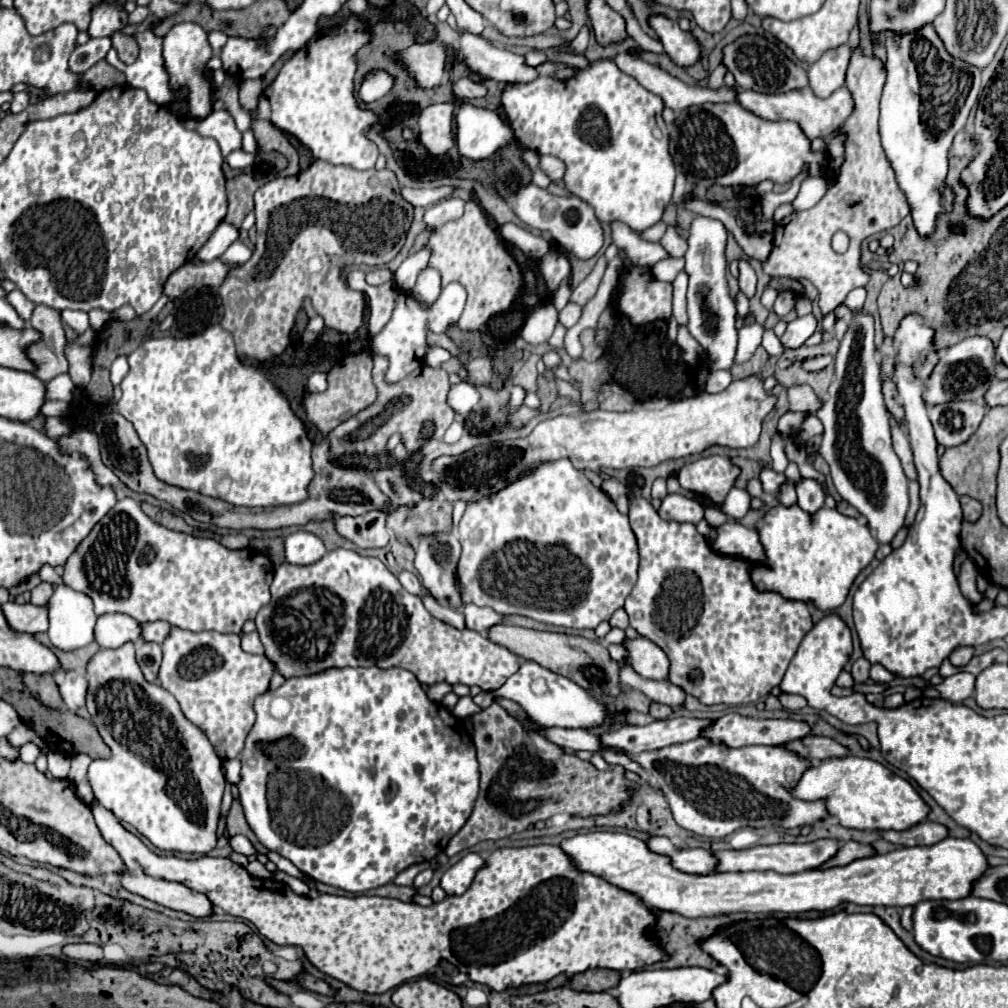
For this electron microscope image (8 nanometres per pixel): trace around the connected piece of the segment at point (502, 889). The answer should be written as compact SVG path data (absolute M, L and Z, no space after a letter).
M98 801L92 809L94 813L94 819L96 819L96 825L100 829L100 833L104 835L104 839L120 853L122 861L126 863L128 871L136 871L136 873L146 873L150 877L158 877L158 879L168 879L168 881L178 881L198 893L204 893L214 905L222 907L226 913L234 915L234 917L242 917L244 921L252 923L258 933L266 939L270 939L272 943L276 945L296 945L296 947L302 947L306 959L316 967L320 969L322 973L330 975L332 979L338 979L342 983L346 983L348 987L356 989L356 991L364 991L364 993L386 993L390 989L396 989L398 985L402 985L404 981L408 979L414 979L414 977L420 977L424 973L428 973L430 969L434 969L442 959L450 961L452 965L456 967L462 967L464 963L464 971L470 975L472 981L476 983L484 983L488 985L490 989L494 991L502 991L506 987L520 987L520 985L530 985L530 983L546 983L550 979L554 979L556 975L560 973L566 973L566 975L576 975L576 973L584 973L588 969L614 969L614 971L638 971L638 969L644 969L644 965L654 965L654 963L660 963L660 961L668 961L670 955L668 951L662 947L658 935L656 935L656 923L658 923L658 917L660 913L652 907L648 907L640 897L636 897L634 893L628 893L624 889L618 889L616 885L610 885L608 881L592 875L592 873L586 873L586 871L578 871L576 865L572 863L572 857L570 855L564 855L564 851L560 851L558 845L536 845L536 847L520 847L520 849L496 849L494 853L490 853L488 857L488 863L484 867L480 867L480 871L476 873L476 879L472 881L472 887L468 887L468 891L464 895L458 895L458 897L450 897L446 895L440 903L432 903L430 907L420 907L420 905L414 905L414 903L404 903L404 901L398 901L398 899L390 899L390 897L368 897L368 895L360 895L360 897L338 897L338 895L318 895L316 899L310 899L310 897L304 897L304 895L296 895L290 887L274 881L274 879L256 879L252 875L248 875L248 871L240 865L236 865L234 861L230 861L228 857L210 857L210 855L204 855L200 859L178 859L178 857L162 857L162 855L156 855L152 853L134 833L126 831L120 821L108 811L104 809Z

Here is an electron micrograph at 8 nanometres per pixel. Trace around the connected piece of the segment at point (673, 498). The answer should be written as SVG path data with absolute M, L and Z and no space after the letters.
M666 495L662 499L662 507L660 507L660 517L662 519L670 519L676 523L692 523L696 525L700 519L704 519L704 507L702 503L688 499L684 495Z

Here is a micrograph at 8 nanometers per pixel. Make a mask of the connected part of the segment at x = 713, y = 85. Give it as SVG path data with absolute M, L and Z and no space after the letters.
M720 63L709 75L706 87L708 87L708 89L712 89L712 91L716 91L716 89L722 89L722 87L724 87L724 75L726 72L726 67L723 63Z

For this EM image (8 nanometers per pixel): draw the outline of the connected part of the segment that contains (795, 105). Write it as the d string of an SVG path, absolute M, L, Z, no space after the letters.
M736 87L736 103L766 121L782 121L782 119L796 121L810 139L816 139L816 137L828 139L840 127L840 123L844 123L844 119L848 119L848 115L852 113L852 95L846 87L840 87L838 91L834 91L828 99L816 97L810 87L778 93L778 95L766 95L766 93L756 93L756 91Z

